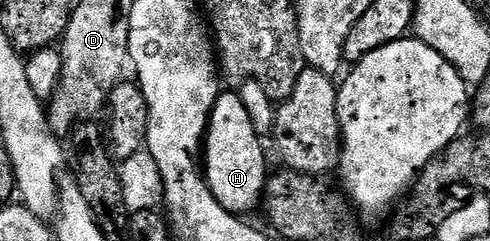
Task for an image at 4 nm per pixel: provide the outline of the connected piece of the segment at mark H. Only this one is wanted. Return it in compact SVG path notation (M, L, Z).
M225 90L216 99L208 121L208 133L204 141L202 152L202 167L206 172L208 188L214 193L218 205L226 209L231 215L237 217L247 216L247 211L252 211L261 206L264 193L264 184L267 183L270 174L268 163L264 160L264 147L261 135L256 132L250 121L250 115L246 113L246 105L242 105L239 94L235 90Z

